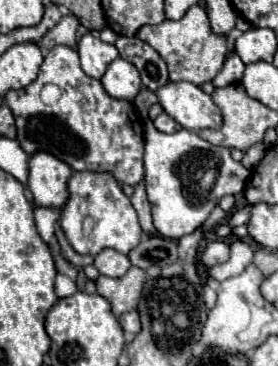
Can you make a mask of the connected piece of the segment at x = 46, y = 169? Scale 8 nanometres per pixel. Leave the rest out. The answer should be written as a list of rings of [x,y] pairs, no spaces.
[[[36,153],[30,159],[28,189],[36,207],[60,211],[68,199],[68,179],[72,169],[50,153]]]

